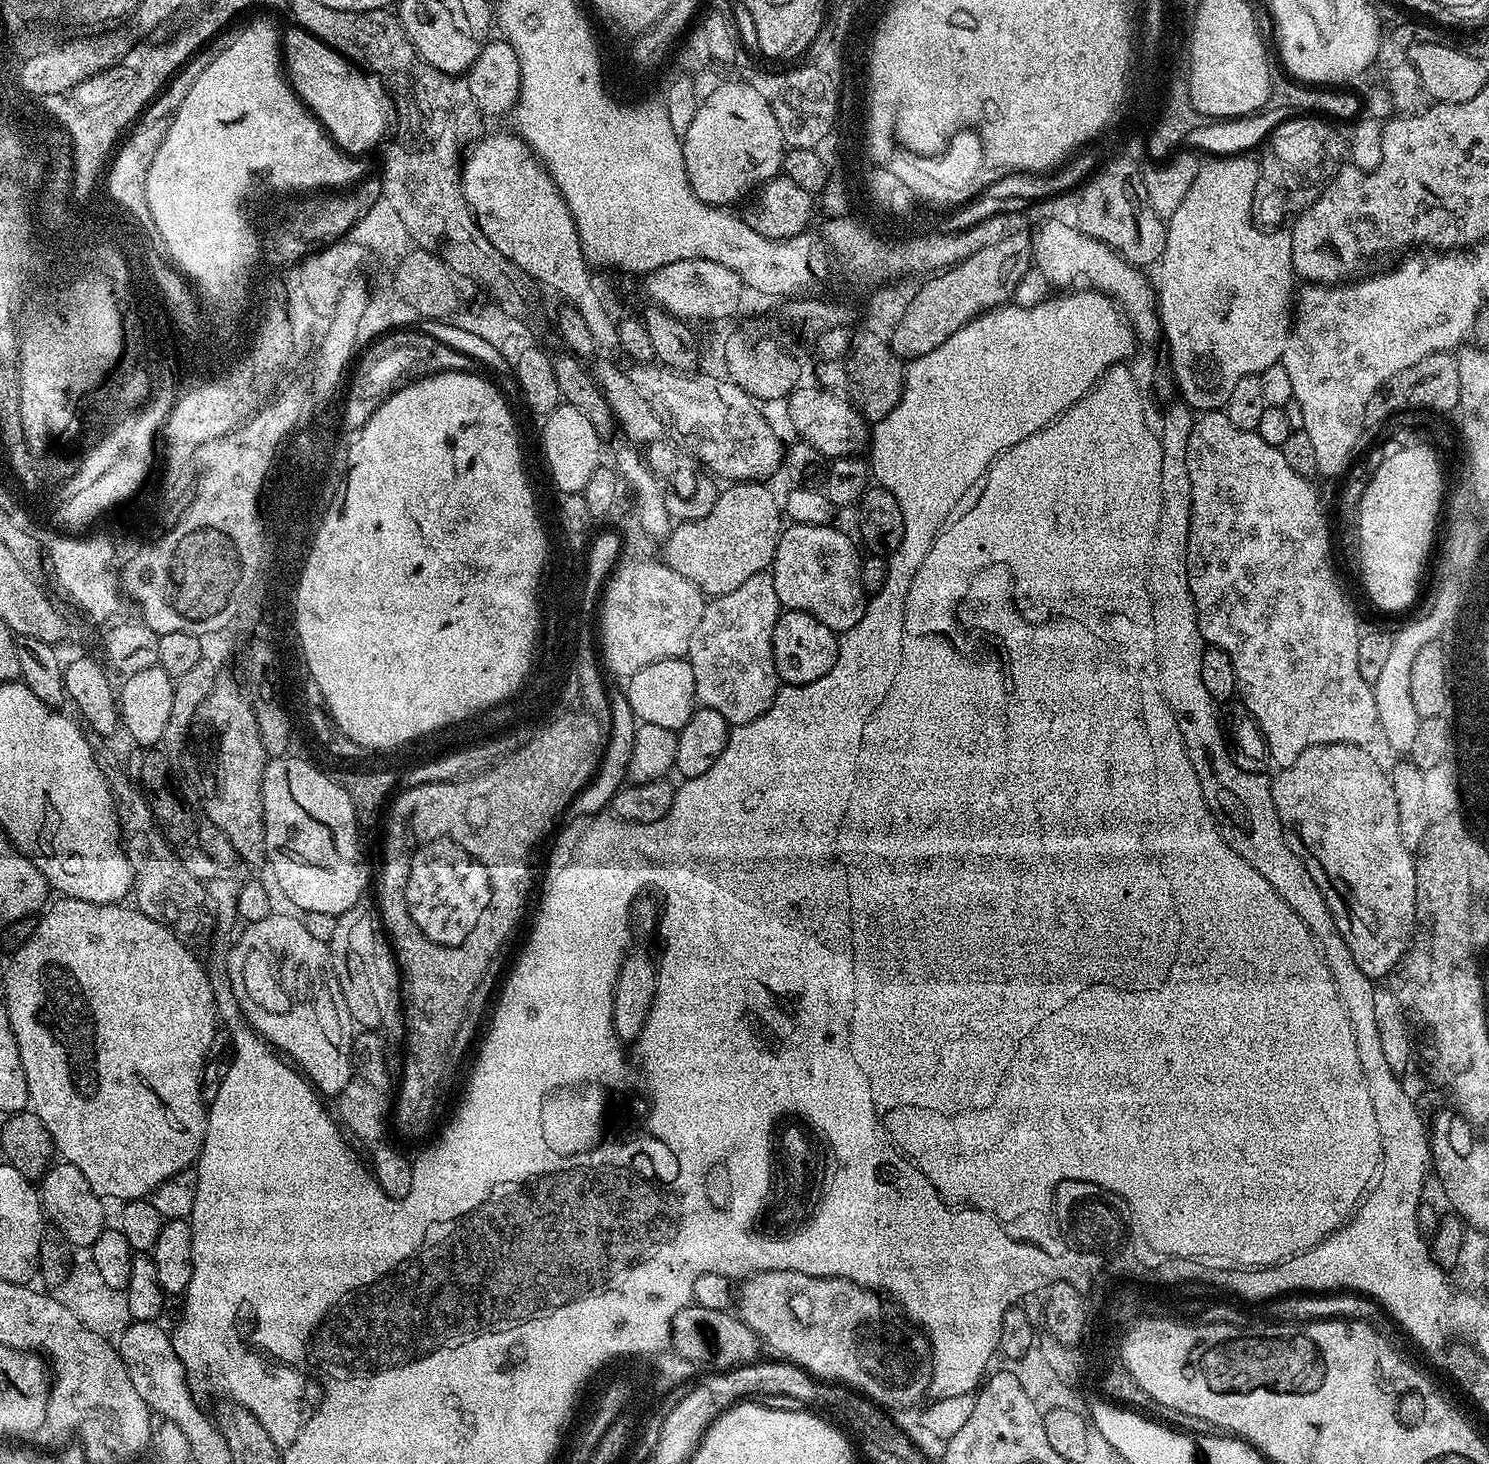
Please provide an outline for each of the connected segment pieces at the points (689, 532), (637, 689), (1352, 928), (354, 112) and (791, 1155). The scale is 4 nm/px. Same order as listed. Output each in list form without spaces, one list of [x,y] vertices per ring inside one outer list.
[[[764,482],[729,483],[725,487],[728,489],[725,492],[723,489],[717,495],[714,510],[710,510],[706,518],[685,520],[673,527],[662,545],[663,562],[693,583],[708,598],[730,594],[730,590],[738,590],[746,578],[754,578],[754,574],[765,571],[774,558],[782,531],[782,508],[779,503],[776,505],[776,496],[768,486]]]
[[[674,657],[652,662],[627,677],[626,684],[630,710],[641,724],[666,726],[666,730],[676,732],[686,726],[686,722],[690,722],[692,713],[698,707],[694,670],[687,658]]]
[[[1358,744],[1310,746],[1306,750],[1302,750],[1302,754],[1298,758],[1298,762],[1294,762],[1294,766],[1281,768],[1275,773],[1277,776],[1274,776],[1272,780],[1272,797],[1276,803],[1278,818],[1286,842],[1290,846],[1290,850],[1294,850],[1294,854],[1298,854],[1298,858],[1302,858],[1306,870],[1310,870],[1310,878],[1314,878],[1318,890],[1322,890],[1322,898],[1326,898],[1326,906],[1334,918],[1334,926],[1338,926],[1338,934],[1342,934],[1346,946],[1350,946],[1350,954],[1354,954],[1354,962],[1358,962],[1362,974],[1366,974],[1373,982],[1380,982],[1383,981],[1380,979],[1383,976],[1385,979],[1395,968],[1396,963],[1408,953],[1408,945],[1412,943],[1416,930],[1416,860],[1413,853],[1402,842],[1401,835],[1398,834],[1398,798],[1394,794],[1392,777],[1387,771],[1383,772],[1380,769],[1379,762],[1367,752],[1368,750],[1367,747]]]
[[[291,27],[282,32],[282,60],[292,91],[343,152],[371,153],[368,144],[375,149],[394,124],[394,105],[387,88],[378,76],[339,56],[305,28]]]
[[[800,1112],[778,1113],[776,1124],[772,1124],[772,1140],[776,1140],[772,1177],[768,1180],[767,1193],[762,1194],[762,1210],[754,1234],[770,1242],[782,1242],[808,1234],[810,1226],[820,1217],[824,1192],[828,1192],[828,1176],[832,1176],[832,1144]]]

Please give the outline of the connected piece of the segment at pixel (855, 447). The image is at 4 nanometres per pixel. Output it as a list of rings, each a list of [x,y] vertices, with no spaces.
[[[820,386],[811,388],[793,389],[787,396],[786,405],[788,405],[788,416],[792,419],[792,424],[796,427],[796,432],[803,443],[808,444],[814,450],[818,450],[821,456],[825,458],[856,458],[861,455],[860,451],[865,451],[866,445],[870,440],[870,428],[866,423],[864,416],[859,410],[845,398],[832,390],[825,390]]]

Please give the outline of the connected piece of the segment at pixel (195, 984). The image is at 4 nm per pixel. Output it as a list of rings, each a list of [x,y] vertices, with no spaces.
[[[67,898],[57,901],[56,905],[53,903],[39,917],[32,937],[11,953],[12,961],[3,973],[6,978],[6,994],[2,1000],[10,1014],[10,1026],[18,1042],[22,1070],[26,1070],[28,1108],[40,1119],[47,1139],[52,1139],[53,1146],[60,1151],[59,1159],[65,1164],[78,1166],[78,1170],[82,1170],[82,1178],[90,1182],[90,1190],[94,1190],[96,1196],[108,1202],[142,1200],[174,1174],[191,1169],[204,1145],[208,1125],[206,1100],[202,1095],[206,1083],[204,1063],[210,1057],[212,1040],[218,1031],[216,1004],[214,994],[211,993],[209,973],[205,965],[200,965],[200,960],[196,957],[199,955],[193,949],[178,942],[178,938],[174,938],[169,928],[154,922],[154,918],[142,914],[135,906],[124,908],[128,906],[123,903],[95,904]]]

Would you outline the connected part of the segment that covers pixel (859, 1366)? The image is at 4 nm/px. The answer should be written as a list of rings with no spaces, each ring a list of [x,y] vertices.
[[[774,1270],[773,1272],[753,1272],[751,1276],[741,1279],[738,1284],[738,1291],[734,1296],[734,1308],[741,1320],[754,1334],[760,1337],[765,1345],[773,1348],[775,1355],[779,1359],[787,1360],[790,1364],[796,1364],[799,1368],[805,1368],[810,1375],[821,1380],[843,1384],[865,1396],[869,1400],[883,1406],[885,1409],[908,1408],[911,1404],[916,1404],[920,1399],[925,1399],[928,1391],[930,1379],[930,1349],[928,1338],[913,1326],[891,1303],[884,1304],[885,1297],[881,1293],[864,1288],[860,1284],[855,1284],[849,1280],[844,1280],[841,1276],[811,1276],[801,1272],[791,1272],[790,1270]]]

